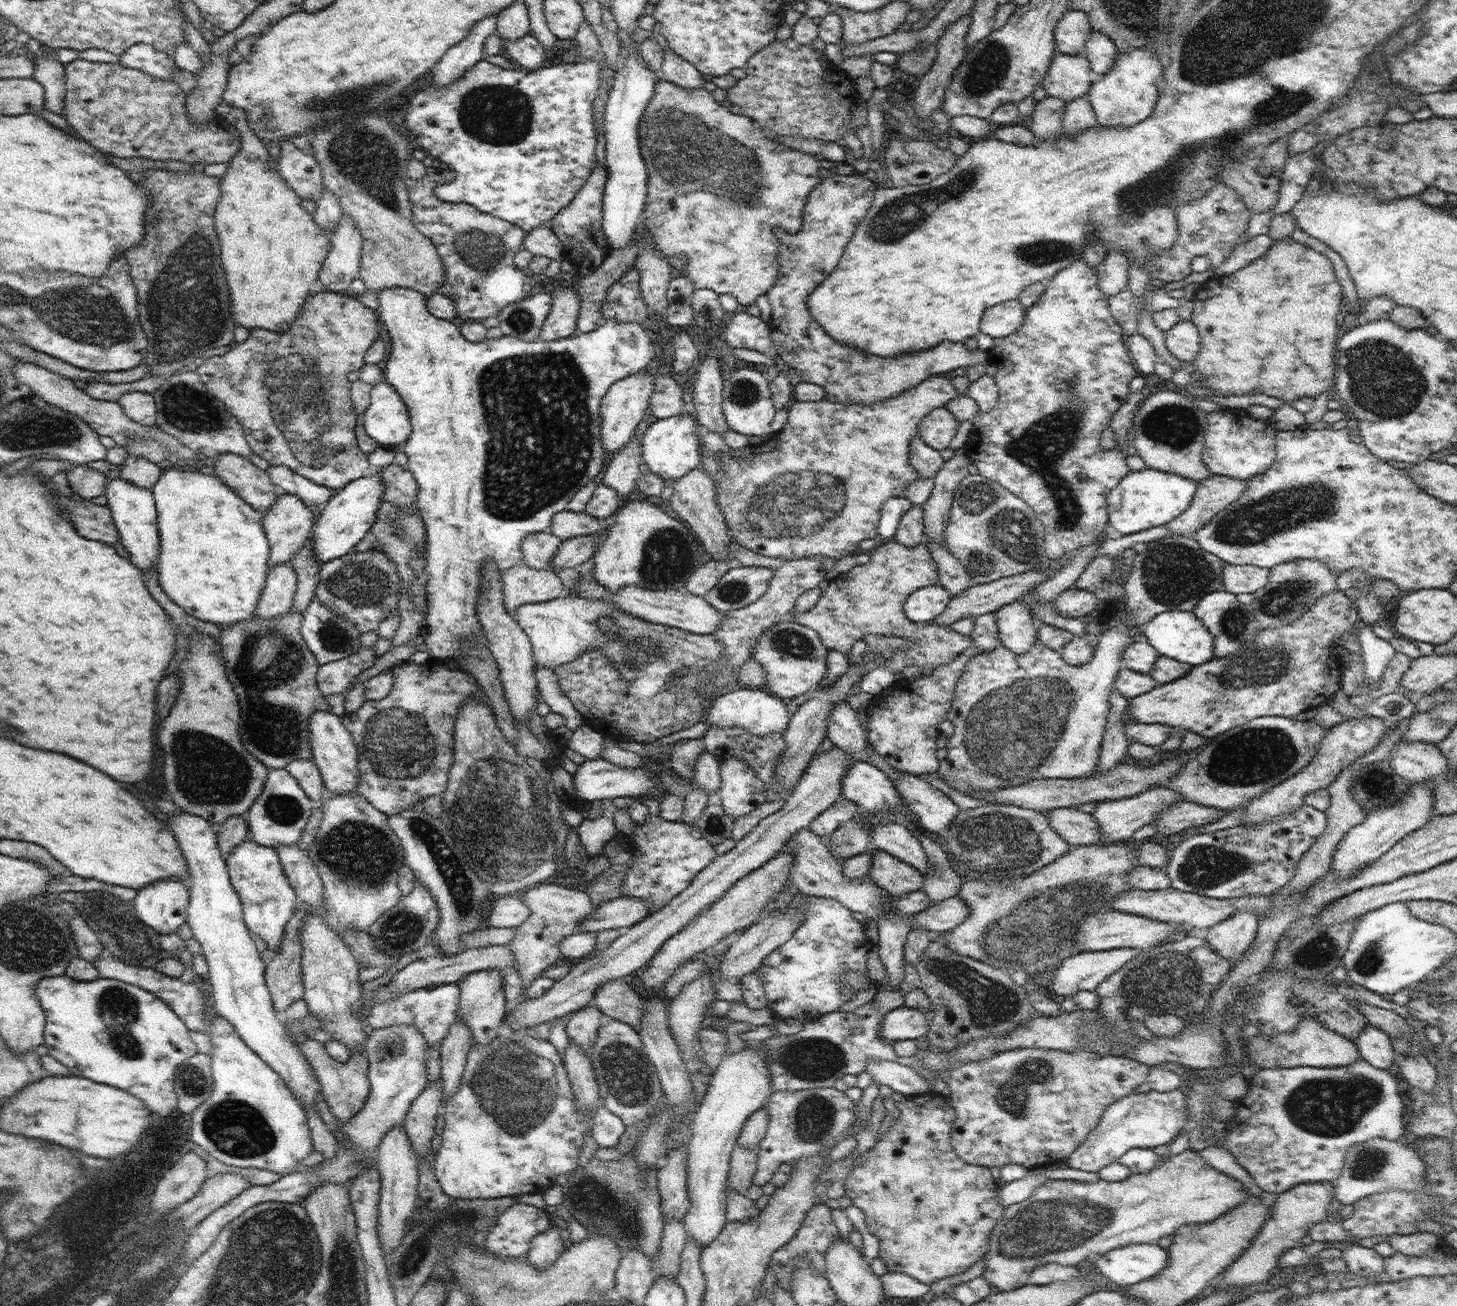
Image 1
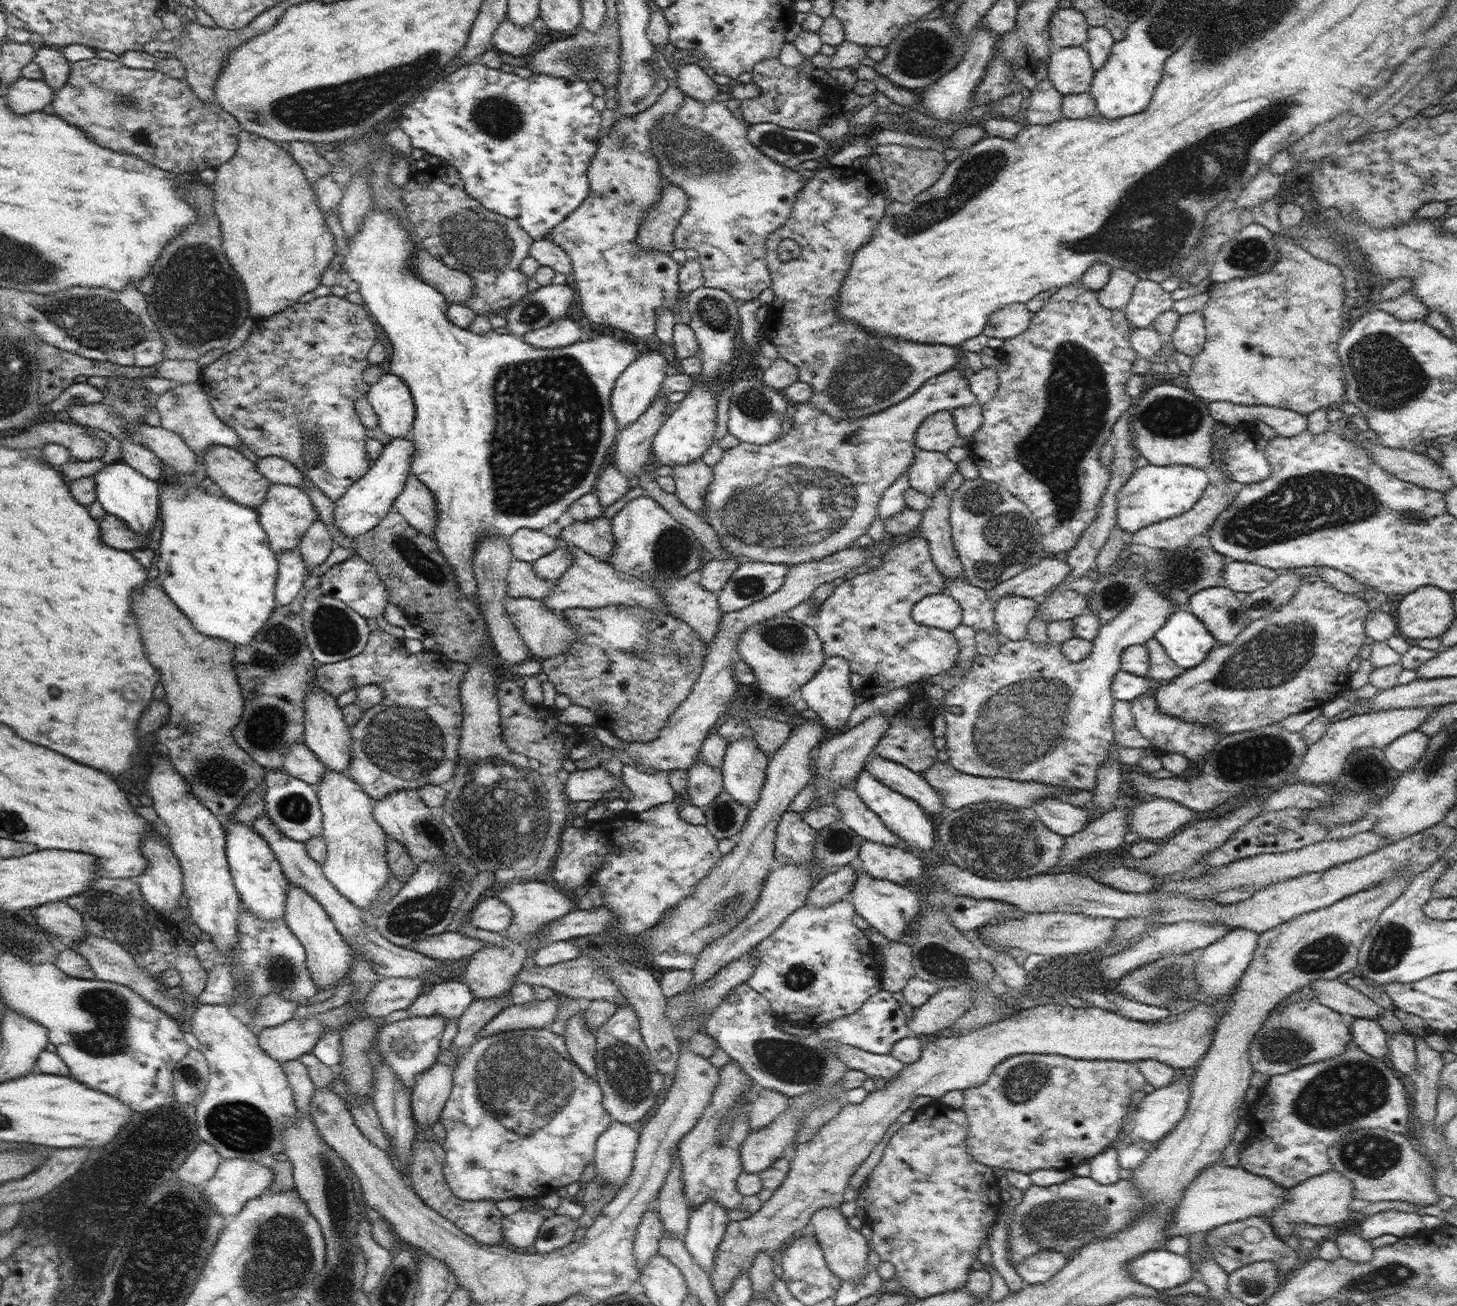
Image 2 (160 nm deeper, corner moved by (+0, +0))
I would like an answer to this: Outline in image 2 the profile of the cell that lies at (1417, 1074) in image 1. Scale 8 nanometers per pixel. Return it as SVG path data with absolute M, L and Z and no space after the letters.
M1400 1032L1398 1036L1394 1034L1394 1036L1388 1040L1388 1049L1390 1049L1387 1059L1389 1065L1404 1074L1414 1076L1415 1068L1417 1067L1417 1053L1416 1046L1414 1046L1414 1037L1408 1032Z

